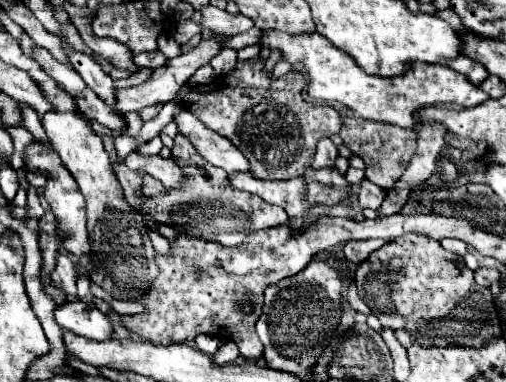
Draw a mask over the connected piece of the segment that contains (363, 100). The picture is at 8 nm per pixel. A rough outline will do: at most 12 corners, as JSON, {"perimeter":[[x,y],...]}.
{"perimeter":[[261,31],[309,75],[309,97],[359,117],[415,127],[423,105],[487,99],[447,65],[367,75],[319,33]]}

